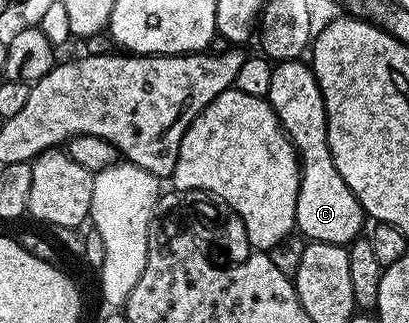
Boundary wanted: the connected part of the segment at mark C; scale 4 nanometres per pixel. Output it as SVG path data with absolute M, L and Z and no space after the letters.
M301 59L276 62L267 100L285 128L289 142L296 147L297 160L301 163L301 182L295 207L296 232L309 241L350 246L362 236L367 214L347 183L343 183L343 175L339 175L331 159L325 104L312 68Z

